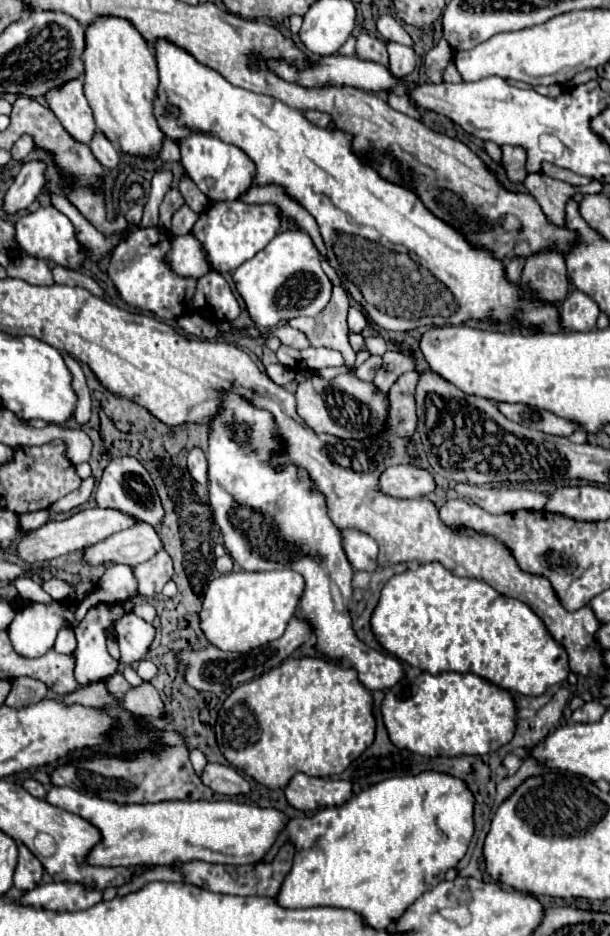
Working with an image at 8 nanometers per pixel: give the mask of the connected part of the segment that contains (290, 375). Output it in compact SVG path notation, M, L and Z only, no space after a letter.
M272 364L272 366L266 368L266 372L268 372L268 376L270 376L276 384L280 384L280 386L286 386L288 382L294 380L294 372L292 372L290 368L284 368L282 364Z

